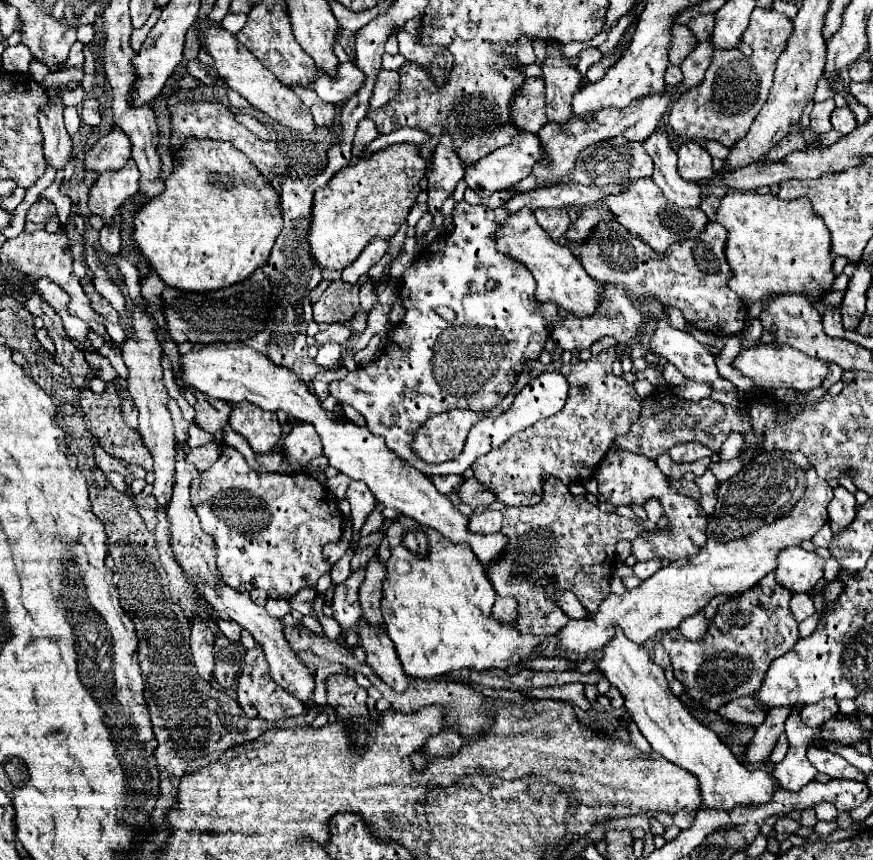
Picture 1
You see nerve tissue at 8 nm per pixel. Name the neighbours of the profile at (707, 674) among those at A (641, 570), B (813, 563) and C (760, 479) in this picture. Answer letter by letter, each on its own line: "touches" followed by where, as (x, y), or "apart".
A: apart
B: touches (781, 585)
C: touches (753, 586)

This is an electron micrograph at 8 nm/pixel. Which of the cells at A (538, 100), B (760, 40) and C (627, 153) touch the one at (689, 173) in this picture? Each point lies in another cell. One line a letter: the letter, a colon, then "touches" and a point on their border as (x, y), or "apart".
A: apart
B: touches (694, 140)
C: apart

